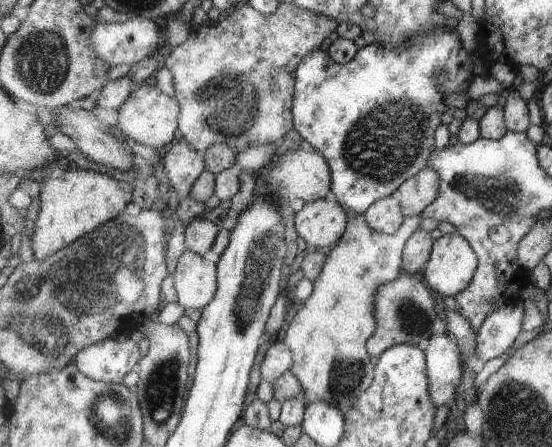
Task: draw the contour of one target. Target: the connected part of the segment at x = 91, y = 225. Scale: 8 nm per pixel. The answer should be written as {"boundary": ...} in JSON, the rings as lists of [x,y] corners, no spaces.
{"boundary":[[[66,168],[46,178],[42,186],[39,196],[41,205],[31,236],[31,248],[37,260],[46,260],[58,254],[78,242],[82,236],[117,219],[132,201],[132,190],[128,184],[119,183],[116,178],[102,171]]]}

